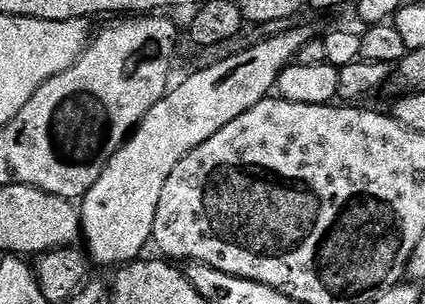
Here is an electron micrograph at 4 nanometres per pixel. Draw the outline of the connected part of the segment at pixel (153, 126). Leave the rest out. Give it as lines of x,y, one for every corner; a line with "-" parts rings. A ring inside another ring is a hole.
290,27
285,33
265,37
262,43
250,47
250,51
242,51
242,55
234,55
222,63
200,67
197,73
190,74
177,89
175,86
165,93
160,102
141,119
122,148
110,159
106,171
102,171
102,179
98,179
98,183
94,183
94,187
90,187
88,194
79,202
82,241
89,258
95,264
97,261
100,265
119,267
137,260
143,254
140,252
152,241
158,199
162,199
162,187
166,187
166,179
170,179
170,171
174,171
174,167
182,163
186,154
206,143
210,135
222,131
226,123
238,119
238,115
250,111
250,107
265,100
275,90
280,72
286,66
293,64
297,51
307,41
313,40
313,37
314,33
308,29

